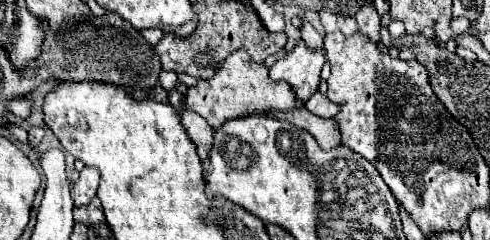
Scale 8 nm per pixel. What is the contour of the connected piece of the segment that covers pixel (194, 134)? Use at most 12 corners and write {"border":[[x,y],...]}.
{"border":[[199,114],[183,118],[187,136],[205,162],[213,144],[213,128]]}

